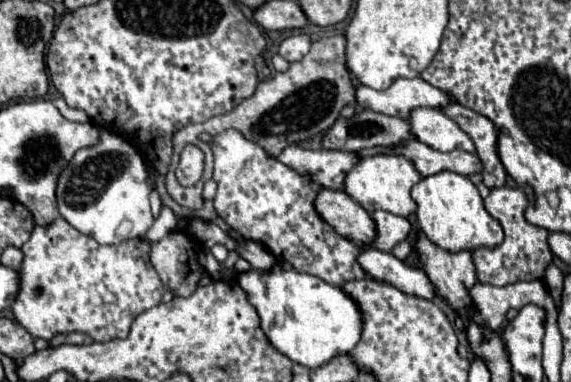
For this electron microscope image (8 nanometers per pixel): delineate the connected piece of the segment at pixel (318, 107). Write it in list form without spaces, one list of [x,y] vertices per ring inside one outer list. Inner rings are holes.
[[[344,35],[316,39],[310,47],[310,53],[304,59],[290,63],[290,69],[286,73],[276,73],[276,77],[260,81],[256,93],[250,99],[242,101],[234,111],[220,115],[220,117],[212,117],[204,123],[190,123],[190,125],[182,127],[174,135],[174,155],[172,155],[170,171],[166,175],[166,189],[172,195],[172,199],[176,203],[180,203],[184,207],[192,207],[192,209],[200,209],[202,203],[204,203],[200,193],[202,193],[202,185],[208,179],[212,179],[212,155],[210,155],[210,145],[200,141],[202,133],[214,135],[218,131],[224,131],[226,127],[234,127],[234,129],[242,131],[242,135],[246,135],[246,139],[266,147],[268,155],[278,157],[288,145],[300,143],[308,137],[314,137],[316,133],[328,131],[334,125],[334,121],[338,119],[342,107],[358,105],[356,93],[354,93],[354,83],[352,83],[352,79],[346,71],[344,49],[346,49],[346,37]],[[188,143],[194,143],[206,155],[204,175],[194,187],[182,187],[174,177],[178,157],[180,157],[184,145],[188,145]]]

